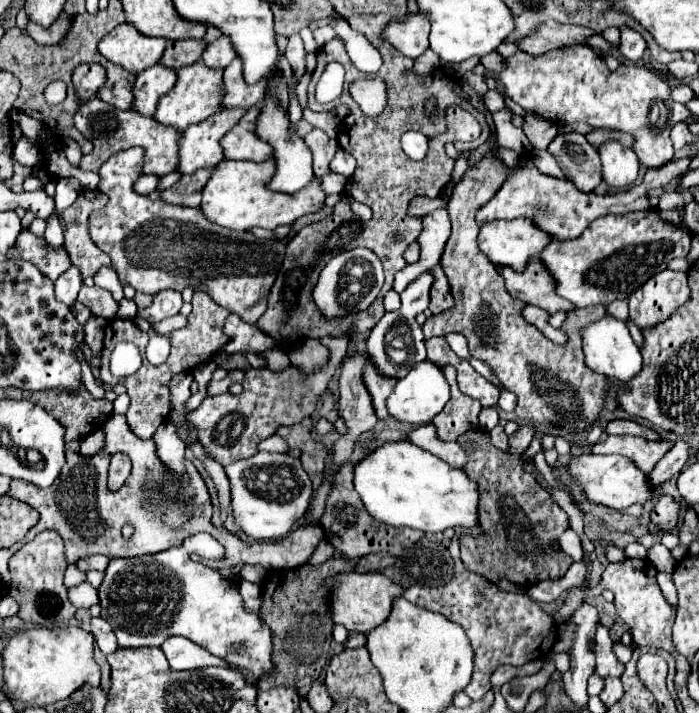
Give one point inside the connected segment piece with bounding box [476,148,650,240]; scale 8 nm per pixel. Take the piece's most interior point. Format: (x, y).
(558, 207)

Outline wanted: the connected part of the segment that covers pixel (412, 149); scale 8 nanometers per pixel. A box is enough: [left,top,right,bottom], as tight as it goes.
[402,132,428,160]

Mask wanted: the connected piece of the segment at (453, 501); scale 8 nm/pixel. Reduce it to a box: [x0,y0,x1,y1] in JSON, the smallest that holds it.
[354,440,478,532]

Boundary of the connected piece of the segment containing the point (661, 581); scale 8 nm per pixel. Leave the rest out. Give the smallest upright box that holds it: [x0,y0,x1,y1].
[656,572,678,611]

